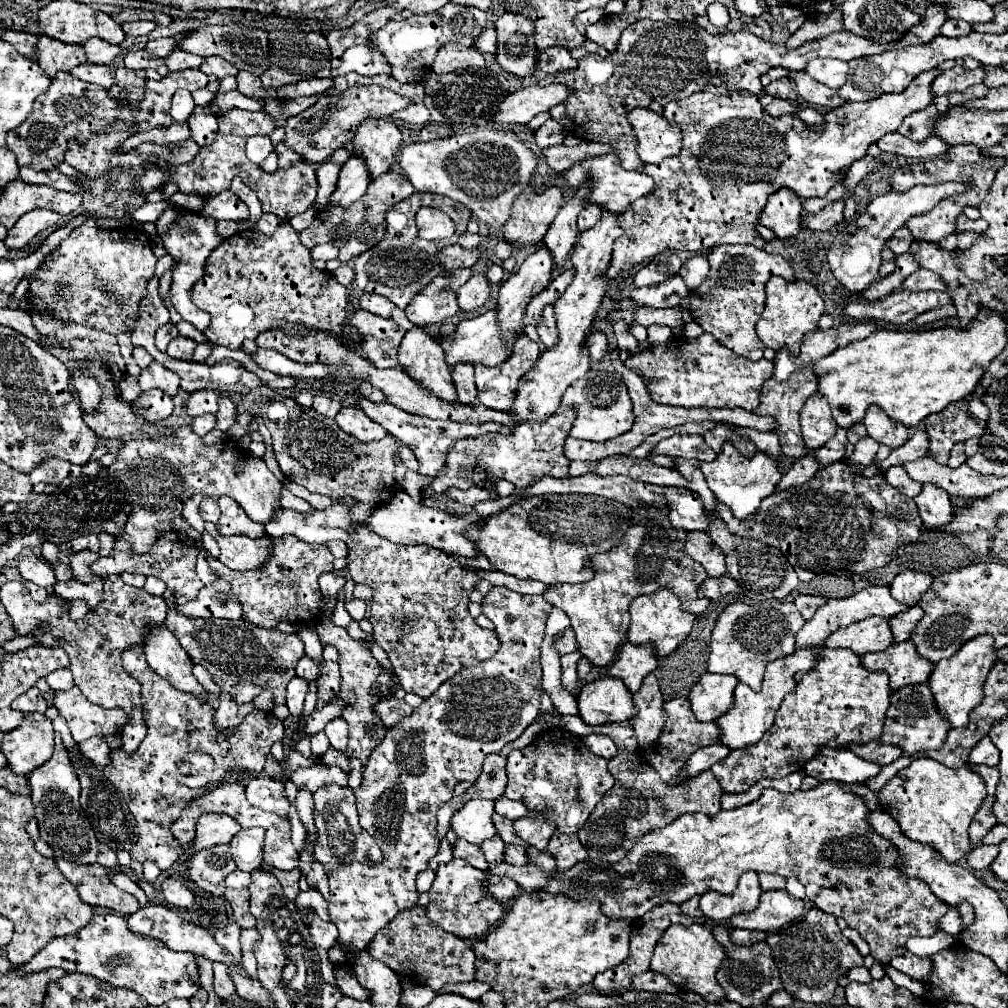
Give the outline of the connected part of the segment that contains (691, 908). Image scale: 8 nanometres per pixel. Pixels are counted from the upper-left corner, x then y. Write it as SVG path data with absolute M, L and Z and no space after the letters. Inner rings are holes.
M691 897L689 901L685 901L685 903L681 905L681 911L683 911L685 915L689 915L689 917L695 917L695 919L701 919L701 917L703 917L703 911L699 909L699 897Z

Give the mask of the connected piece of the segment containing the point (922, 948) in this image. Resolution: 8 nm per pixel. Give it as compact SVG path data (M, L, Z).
M937 931L931 937L911 937L907 941L907 949L917 957L931 957L931 955L935 955L937 951L941 951L945 947L953 947L953 943L955 943L953 935Z

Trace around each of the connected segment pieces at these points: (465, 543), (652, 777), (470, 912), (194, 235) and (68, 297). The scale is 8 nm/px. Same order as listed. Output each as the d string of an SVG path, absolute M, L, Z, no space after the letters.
M397 491L387 505L375 509L369 515L365 525L367 525L369 531L373 531L379 537L383 537L391 543L397 543L397 545L421 543L421 545L435 547L435 549L441 549L441 551L451 551L455 555L473 557L473 555L479 555L479 553L473 549L473 543L469 543L469 539L465 539L463 531L465 531L465 527L473 527L479 521L481 521L481 517L477 513L471 513L471 515L465 515L465 517L457 517L457 515L453 517L445 511L425 507L425 505L413 501L405 491Z
M619 751L619 755L609 761L609 773L615 779L615 785L603 795L603 799L589 815L585 827L581 827L581 831L577 833L581 845L589 853L589 859L615 863L629 853L629 849L641 839L641 835L669 825L683 813L701 811L705 815L715 815L717 811L721 811L719 801L723 790L710 769L677 787L671 787L657 775L657 771L653 771L649 763L631 757L633 755Z
M453 857L449 863L441 863L435 871L435 881L429 889L427 917L437 927L443 927L447 933L453 933L463 939L481 939L481 935L487 935L487 931L491 931L505 915L505 907L485 895L481 879L485 879L485 873L471 867L465 859Z
M171 205L159 215L159 219L155 221L155 227L167 253L177 261L177 267L173 269L173 281L171 281L171 303L185 321L195 325L199 331L205 331L205 327L209 325L209 315L205 315L205 311L193 305L191 289L205 275L205 259L223 241L223 237L217 233L217 219L201 217L195 211L187 211L187 209Z
M93 219L75 227L67 239L63 239L43 261L35 273L27 275L27 299L29 309L37 309L41 315L53 315L61 323L83 323L87 327L107 333L129 333L135 329L139 317L139 305L147 297L147 281L153 277L157 257L153 259L151 239L139 229L99 229Z

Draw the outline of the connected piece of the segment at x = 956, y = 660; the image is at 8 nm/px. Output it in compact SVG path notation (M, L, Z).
M979 635L977 639L971 639L965 643L953 657L943 659L935 665L935 669L929 675L929 689L933 693L933 701L937 711L943 715L943 719L955 727L965 727L969 721L969 713L981 703L983 699L983 683L987 679L989 669L993 667L993 639L989 635Z

